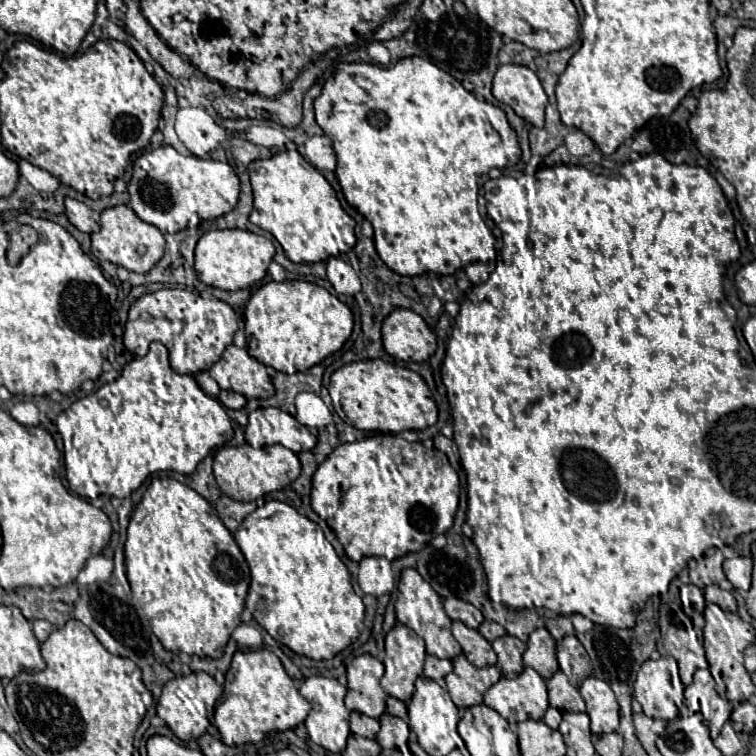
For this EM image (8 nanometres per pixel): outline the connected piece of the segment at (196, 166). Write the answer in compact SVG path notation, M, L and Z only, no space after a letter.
M171 145L141 153L135 159L127 189L127 205L131 205L141 221L155 225L161 233L177 233L187 227L197 227L201 221L217 219L229 213L239 201L239 177L229 163L181 155Z

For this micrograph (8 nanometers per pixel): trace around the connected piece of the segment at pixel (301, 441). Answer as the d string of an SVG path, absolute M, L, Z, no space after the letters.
M261 407L251 411L245 427L245 439L251 447L279 443L293 453L309 451L317 443L317 437L305 425L277 407Z

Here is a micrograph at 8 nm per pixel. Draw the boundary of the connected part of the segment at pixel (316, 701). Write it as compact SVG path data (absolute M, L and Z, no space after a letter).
M311 675L301 683L299 693L301 693L303 699L307 699L313 705L313 709L309 711L309 715L305 719L305 727L307 727L311 741L321 745L327 751L341 753L345 749L345 741L351 733L349 731L349 711L343 703L347 687L343 687L337 679L329 679L329 677L323 677L323 675Z

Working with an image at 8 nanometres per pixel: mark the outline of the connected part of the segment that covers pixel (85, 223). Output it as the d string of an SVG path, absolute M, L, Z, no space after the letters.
M65 199L65 215L79 231L85 231L85 233L99 231L97 221L93 219L93 211L77 199Z

